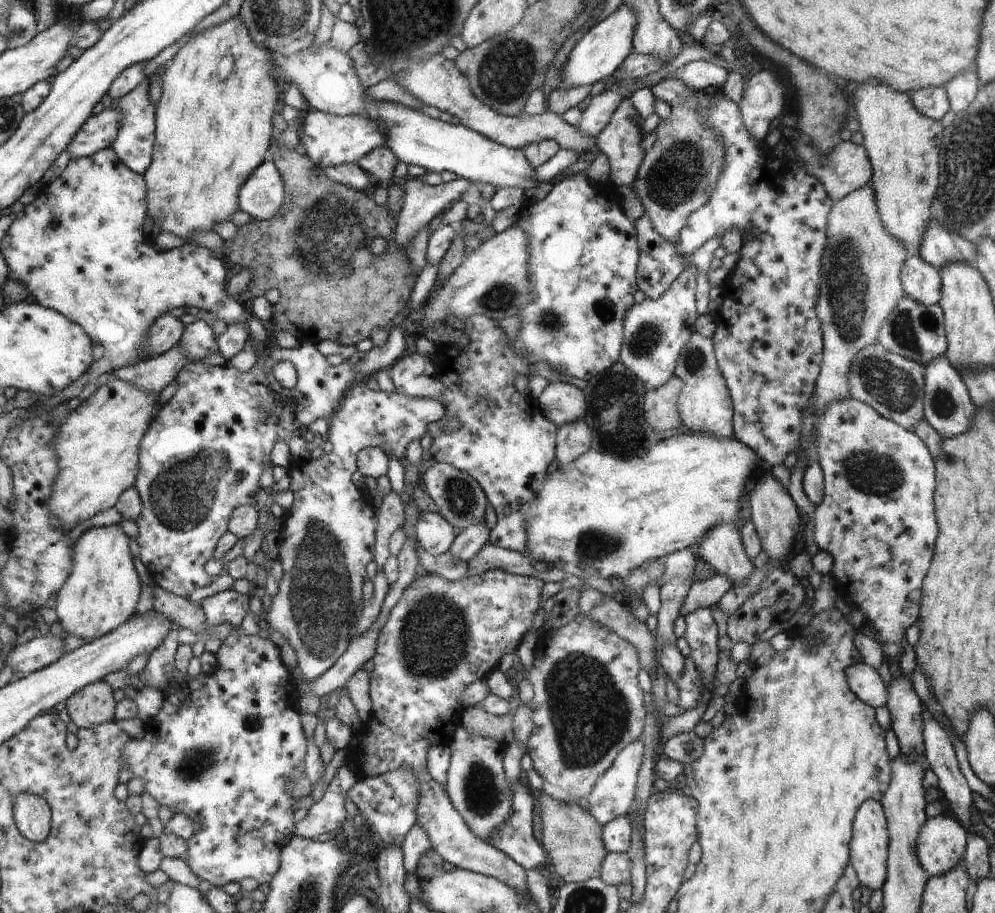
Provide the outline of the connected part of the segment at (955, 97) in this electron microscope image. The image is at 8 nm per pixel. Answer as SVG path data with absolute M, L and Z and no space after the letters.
M976 71L959 74L944 86L949 100L949 108L957 115L966 110L979 93L979 80Z

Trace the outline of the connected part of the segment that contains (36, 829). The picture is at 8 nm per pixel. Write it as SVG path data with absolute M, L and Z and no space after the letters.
M30 793L17 797L16 820L22 834L34 842L45 841L53 831L53 808L44 797Z

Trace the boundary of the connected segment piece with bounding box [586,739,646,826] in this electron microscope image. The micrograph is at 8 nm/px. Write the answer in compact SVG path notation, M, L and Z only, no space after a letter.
M641 739L631 742L630 745L622 750L611 768L599 778L594 789L591 790L591 794L586 797L590 804L588 812L602 826L614 820L614 818L627 815L630 812L631 806L634 804L635 792L638 788L639 770L642 768L644 753L646 753L646 744Z

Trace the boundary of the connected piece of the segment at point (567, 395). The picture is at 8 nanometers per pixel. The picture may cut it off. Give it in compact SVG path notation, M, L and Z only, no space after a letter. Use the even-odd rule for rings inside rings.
M566 382L548 383L538 398L544 414L556 426L587 418L587 402L584 391Z

